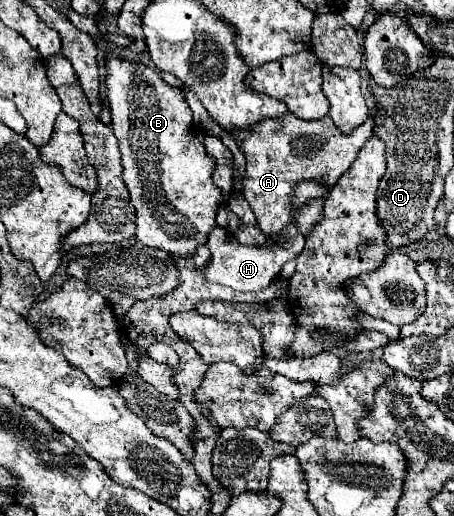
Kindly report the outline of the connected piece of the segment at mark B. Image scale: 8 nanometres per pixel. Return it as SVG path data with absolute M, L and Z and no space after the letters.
M114 54L108 56L106 68L112 130L118 138L122 154L122 180L130 192L132 206L136 208L136 238L144 246L152 246L168 254L190 256L198 248L196 244L206 244L210 230L216 226L216 210L226 202L220 188L212 182L214 160L204 152L204 136L198 136L192 122L192 110L180 88L166 84L160 70L140 62L124 62Z

